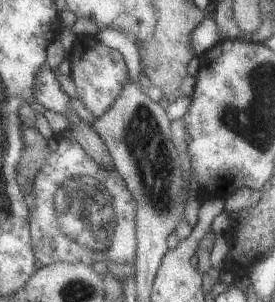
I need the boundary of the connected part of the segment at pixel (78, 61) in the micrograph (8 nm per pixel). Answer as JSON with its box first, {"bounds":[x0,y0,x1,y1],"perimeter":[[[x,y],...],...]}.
{"bounds":[67,36,128,120],"perimeter":[[[76,36],[67,56],[70,62],[71,80],[77,89],[78,100],[91,112],[94,120],[99,118],[121,94],[124,83],[128,82],[127,67],[119,51],[101,45],[95,36]]]}

